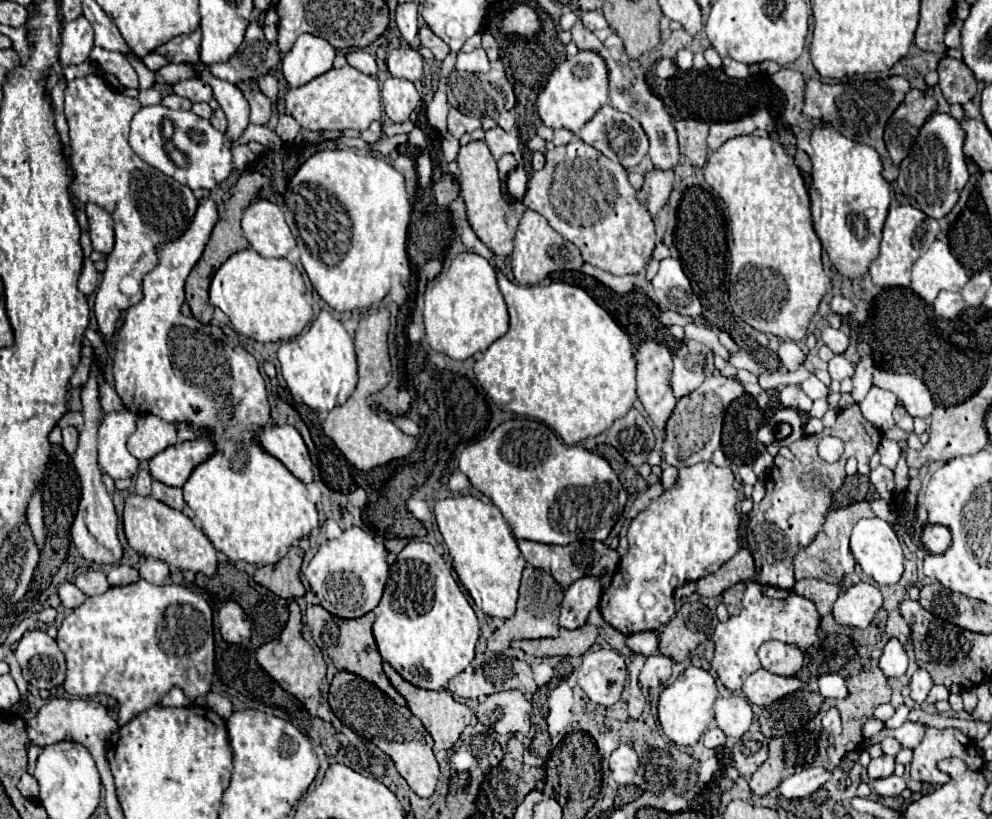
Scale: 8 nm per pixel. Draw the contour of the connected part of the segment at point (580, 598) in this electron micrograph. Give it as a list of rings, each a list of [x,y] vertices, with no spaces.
[[[593,577],[577,579],[563,597],[559,625],[565,629],[579,629],[587,623],[587,615],[593,607],[599,605],[601,585],[591,581]]]

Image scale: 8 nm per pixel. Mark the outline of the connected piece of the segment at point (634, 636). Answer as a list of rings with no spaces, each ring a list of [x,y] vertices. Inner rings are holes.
[[[641,631],[641,633],[631,633],[627,637],[627,647],[633,653],[643,653],[645,657],[653,655],[657,651],[657,635],[653,631]]]

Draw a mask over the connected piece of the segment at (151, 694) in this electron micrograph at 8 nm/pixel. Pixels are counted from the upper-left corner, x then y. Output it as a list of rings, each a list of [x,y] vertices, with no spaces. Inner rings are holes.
[[[139,579],[131,585],[121,585],[121,587],[109,587],[103,595],[95,595],[95,597],[87,597],[87,601],[79,607],[79,609],[73,609],[61,623],[59,631],[57,631],[57,645],[59,649],[63,651],[65,655],[65,663],[67,663],[67,679],[65,679],[65,691],[71,695],[71,697],[95,697],[95,695],[111,695],[113,699],[117,699],[119,703],[119,727],[123,727],[125,723],[129,723],[135,715],[139,715],[141,711],[145,711],[147,707],[153,707],[155,703],[159,703],[173,687],[179,687],[183,689],[183,693],[193,701],[195,697],[199,695],[205,695],[209,693],[209,687],[211,687],[211,677],[213,677],[213,659],[215,659],[215,653],[213,653],[213,611],[211,607],[207,605],[207,601],[181,587],[181,585],[173,585],[173,583],[165,583],[165,585],[155,585],[155,583],[149,583],[145,579]],[[199,669],[203,669],[205,673],[199,675]]]

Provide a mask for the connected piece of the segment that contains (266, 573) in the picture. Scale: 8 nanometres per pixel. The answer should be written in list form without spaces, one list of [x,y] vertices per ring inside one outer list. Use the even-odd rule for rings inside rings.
[[[291,547],[289,553],[275,565],[265,565],[255,571],[255,583],[273,591],[283,599],[299,599],[305,595],[305,587],[301,583],[301,563],[303,551],[299,547]]]

